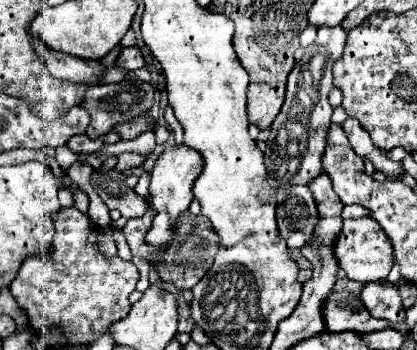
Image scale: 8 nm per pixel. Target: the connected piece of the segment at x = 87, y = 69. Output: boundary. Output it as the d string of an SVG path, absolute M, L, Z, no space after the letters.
M28 27L28 35L36 55L46 63L48 71L58 79L68 79L74 83L98 83L98 73L104 69L100 61L80 61L80 57L68 57L68 53L60 53L48 49L36 33Z

